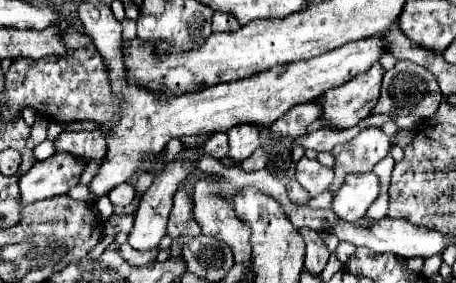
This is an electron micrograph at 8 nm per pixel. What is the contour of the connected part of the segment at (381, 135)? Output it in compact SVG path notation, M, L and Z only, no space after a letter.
M365 128L353 140L337 146L335 152L335 180L331 190L341 186L345 174L369 172L377 162L381 162L391 150L389 136L381 128Z

